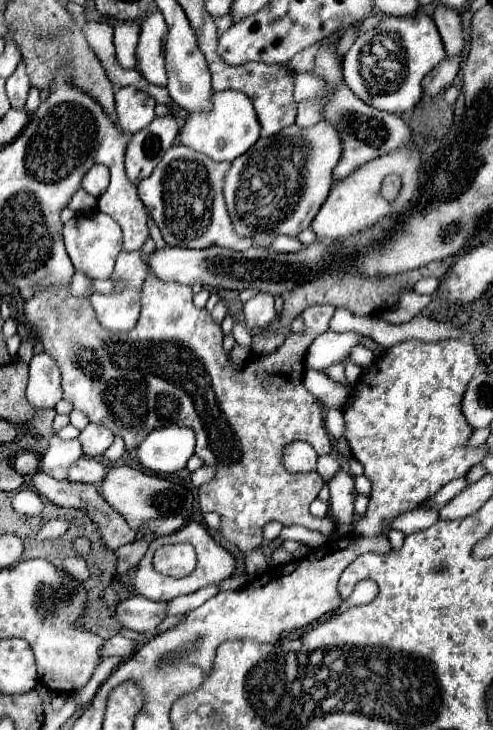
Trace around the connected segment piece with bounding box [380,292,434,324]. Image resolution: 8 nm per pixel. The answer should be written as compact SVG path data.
M404 292L400 302L388 310L384 310L380 314L380 318L384 318L390 324L402 324L412 320L414 316L418 316L424 308L430 306L430 302L434 300L434 296L418 296L416 292Z

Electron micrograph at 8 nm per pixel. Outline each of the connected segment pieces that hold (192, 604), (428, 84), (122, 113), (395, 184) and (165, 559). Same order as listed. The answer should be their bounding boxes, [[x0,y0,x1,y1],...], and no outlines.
[[166,586,218,616],[422,56,462,96],[116,86,154,134],[382,176,400,202],[154,543,197,578]]

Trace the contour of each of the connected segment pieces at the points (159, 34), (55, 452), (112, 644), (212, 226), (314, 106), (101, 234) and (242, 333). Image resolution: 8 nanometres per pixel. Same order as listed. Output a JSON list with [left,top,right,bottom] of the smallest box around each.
[[136,12,166,86],[40,436,82,480],[102,636,136,658],[138,144,250,250],[296,102,322,126],[62,212,122,278],[232,324,252,348]]

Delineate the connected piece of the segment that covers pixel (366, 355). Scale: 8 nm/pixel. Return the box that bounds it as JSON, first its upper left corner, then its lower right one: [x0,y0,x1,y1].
[349,345,374,368]

